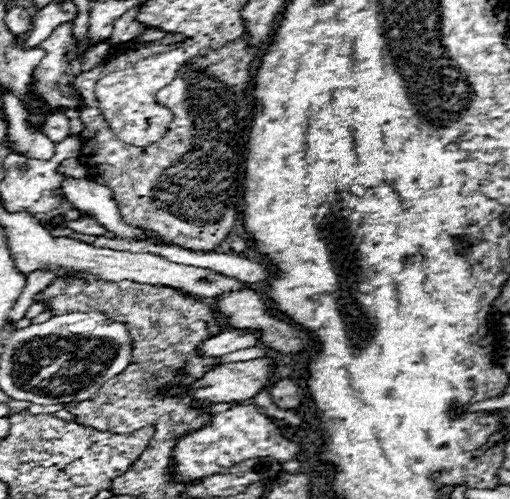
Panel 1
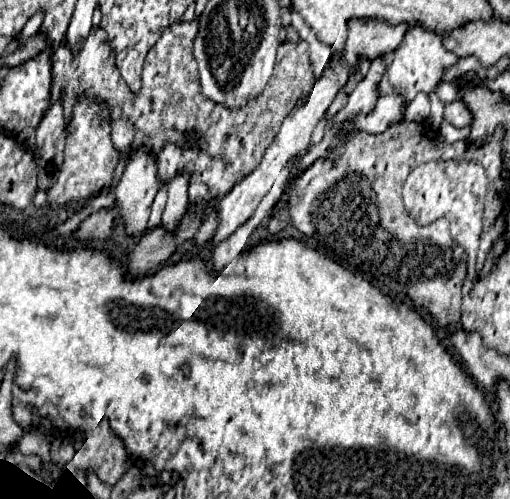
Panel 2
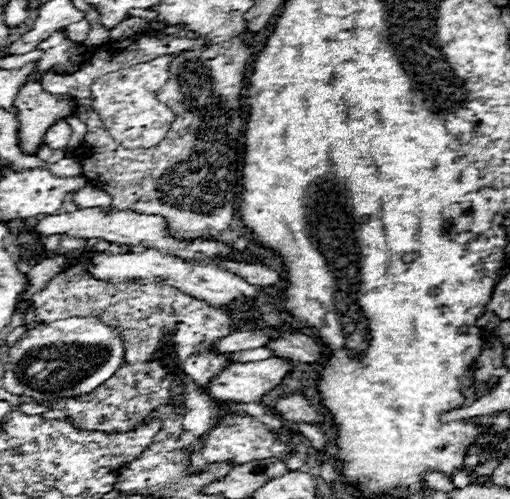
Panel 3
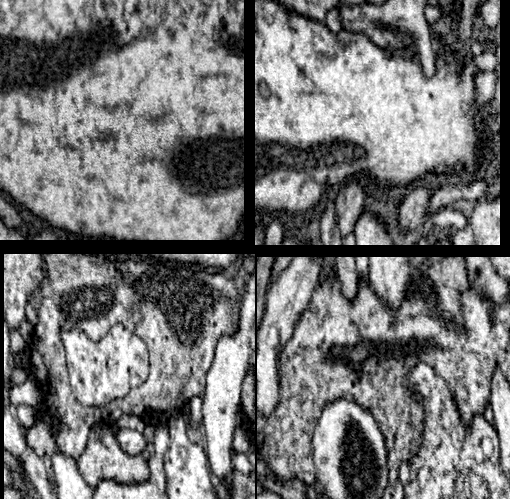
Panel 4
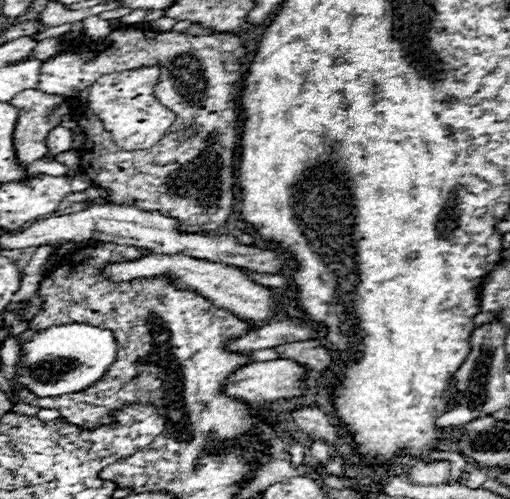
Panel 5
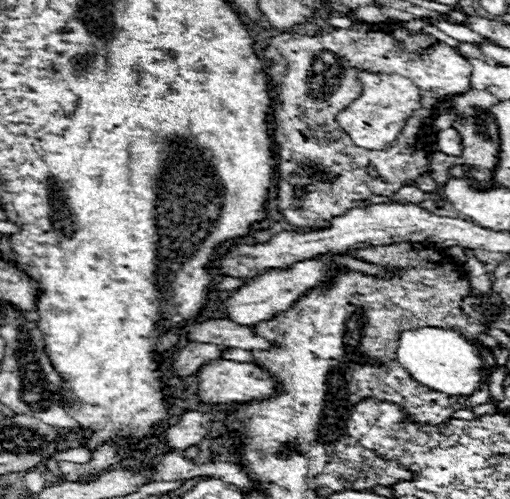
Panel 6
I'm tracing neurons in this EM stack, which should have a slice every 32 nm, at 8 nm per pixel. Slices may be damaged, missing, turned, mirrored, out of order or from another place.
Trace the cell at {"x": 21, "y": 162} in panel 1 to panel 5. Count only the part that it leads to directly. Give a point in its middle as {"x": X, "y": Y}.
{"x": 14, "y": 203}

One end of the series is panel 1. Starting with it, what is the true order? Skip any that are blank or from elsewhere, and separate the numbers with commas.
1, 2, 3, 4, 5, 6

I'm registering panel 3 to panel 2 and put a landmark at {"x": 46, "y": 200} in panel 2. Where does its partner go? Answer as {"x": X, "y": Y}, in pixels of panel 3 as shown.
{"x": 291, "y": 457}

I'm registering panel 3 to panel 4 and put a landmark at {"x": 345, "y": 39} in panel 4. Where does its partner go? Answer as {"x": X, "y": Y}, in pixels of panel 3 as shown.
{"x": 468, "y": 333}

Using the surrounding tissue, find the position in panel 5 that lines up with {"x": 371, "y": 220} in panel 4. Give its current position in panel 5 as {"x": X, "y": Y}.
{"x": 290, "y": 374}

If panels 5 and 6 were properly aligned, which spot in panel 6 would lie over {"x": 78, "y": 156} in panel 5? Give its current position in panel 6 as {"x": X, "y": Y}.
{"x": 431, "y": 156}

